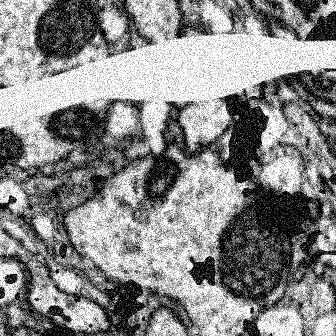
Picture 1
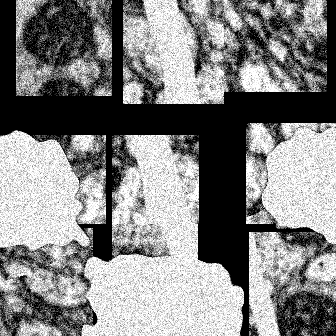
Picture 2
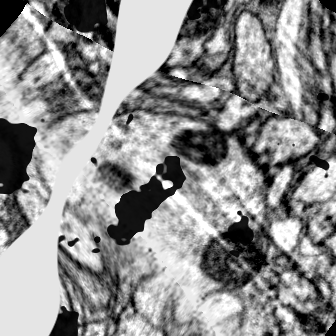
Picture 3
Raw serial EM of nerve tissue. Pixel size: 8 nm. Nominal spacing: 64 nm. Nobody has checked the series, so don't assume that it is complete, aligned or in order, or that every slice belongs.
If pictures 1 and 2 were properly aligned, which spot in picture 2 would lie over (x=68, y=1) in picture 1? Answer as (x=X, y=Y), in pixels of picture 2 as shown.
(x=55, y=8)

